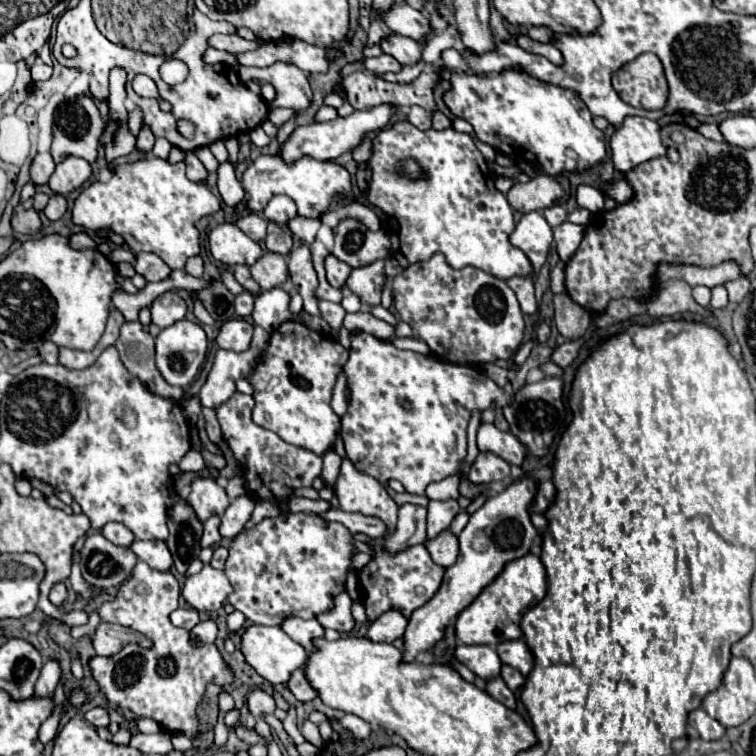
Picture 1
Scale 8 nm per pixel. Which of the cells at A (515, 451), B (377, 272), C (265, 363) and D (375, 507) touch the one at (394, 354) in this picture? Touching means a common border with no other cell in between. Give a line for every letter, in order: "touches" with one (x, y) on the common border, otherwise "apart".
A: touches (500, 429)
B: apart
C: touches (345, 362)
D: touches (354, 465)

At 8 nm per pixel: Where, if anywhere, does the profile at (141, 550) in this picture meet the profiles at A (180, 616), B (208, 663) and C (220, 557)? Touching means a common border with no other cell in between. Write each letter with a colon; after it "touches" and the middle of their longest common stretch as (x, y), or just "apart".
A: apart
B: touches (153, 567)
C: apart

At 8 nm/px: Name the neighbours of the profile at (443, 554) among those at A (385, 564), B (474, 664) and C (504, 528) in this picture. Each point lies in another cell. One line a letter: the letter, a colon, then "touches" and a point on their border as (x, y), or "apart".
A: touches (432, 557)
B: apart
C: touches (457, 553)

